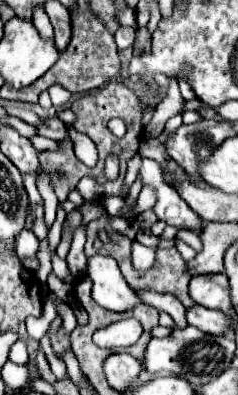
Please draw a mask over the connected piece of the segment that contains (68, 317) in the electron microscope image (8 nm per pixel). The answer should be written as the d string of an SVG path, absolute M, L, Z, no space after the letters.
M57 300L57 312L63 316L63 328L67 330L67 334L71 334L71 330L77 326L77 320L75 320L73 310L65 302Z

